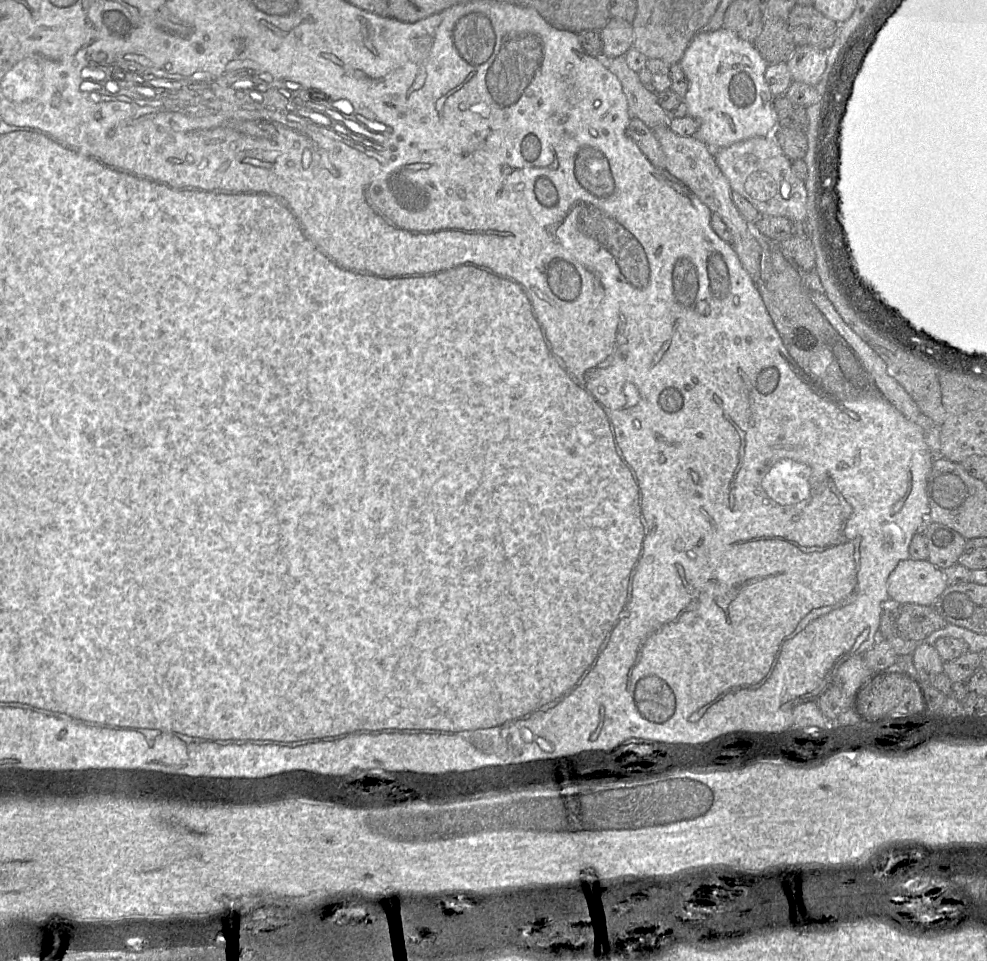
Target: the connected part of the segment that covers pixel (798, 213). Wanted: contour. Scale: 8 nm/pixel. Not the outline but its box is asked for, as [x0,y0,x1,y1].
[712,137,807,223]

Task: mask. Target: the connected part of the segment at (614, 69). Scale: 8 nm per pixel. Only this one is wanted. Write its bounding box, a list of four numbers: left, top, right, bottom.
[609,55,669,131]

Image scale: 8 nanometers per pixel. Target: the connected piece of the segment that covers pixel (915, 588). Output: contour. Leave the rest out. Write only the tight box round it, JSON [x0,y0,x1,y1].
[887,560,947,605]

